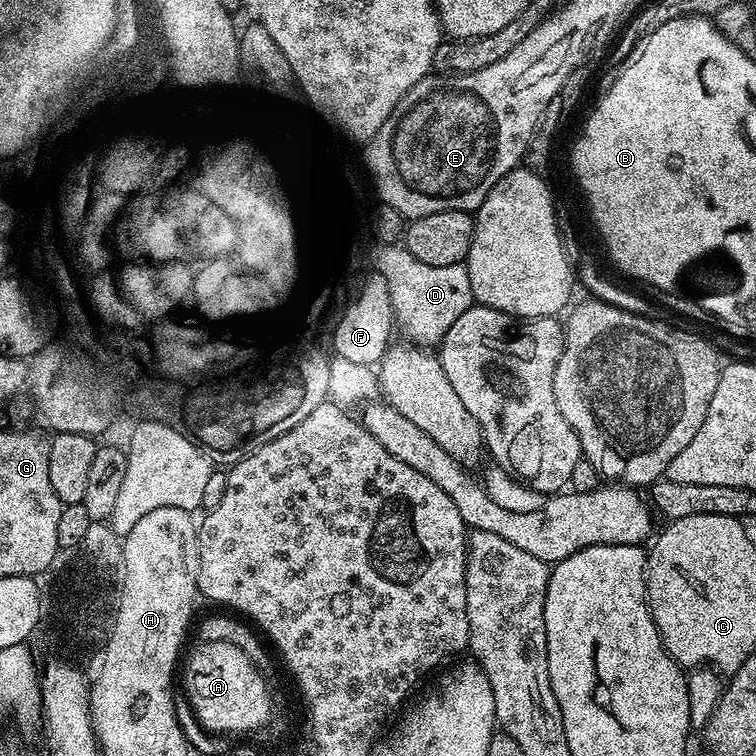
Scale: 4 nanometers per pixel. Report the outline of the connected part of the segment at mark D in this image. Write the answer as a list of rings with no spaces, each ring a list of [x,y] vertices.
[[[385,244],[375,249],[376,257],[372,264],[382,278],[386,278],[386,286],[390,286],[390,298],[394,306],[396,324],[405,332],[411,343],[421,346],[436,346],[444,339],[444,335],[466,310],[474,303],[470,274],[464,264],[454,266],[426,266],[426,262],[418,262],[407,247],[396,244]]]

